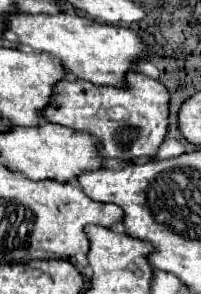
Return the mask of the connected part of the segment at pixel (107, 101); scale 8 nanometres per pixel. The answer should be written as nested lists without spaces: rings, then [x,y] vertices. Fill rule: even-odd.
[[[127,73],[127,89],[117,87],[97,87],[87,81],[61,81],[55,85],[53,101],[59,107],[51,105],[45,111],[45,119],[51,123],[59,123],[63,127],[87,131],[97,137],[101,143],[103,157],[119,157],[125,161],[133,161],[139,157],[153,159],[159,151],[159,145],[165,139],[169,125],[169,91],[161,81],[153,81],[143,73]],[[121,115],[123,119],[115,117]]]

